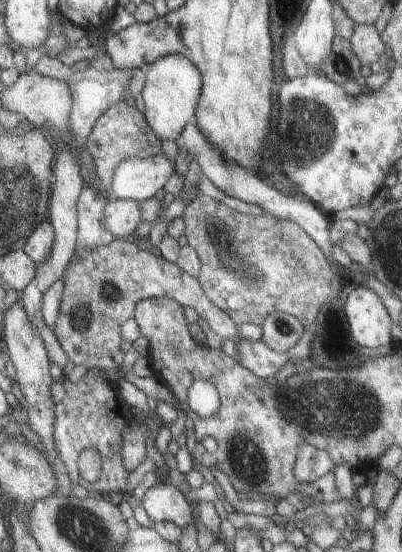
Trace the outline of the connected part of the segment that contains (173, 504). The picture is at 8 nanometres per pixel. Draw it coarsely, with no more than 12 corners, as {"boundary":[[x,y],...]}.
{"boundary":[[156,483],[142,506],[153,522],[193,522],[191,505],[172,485]]}

